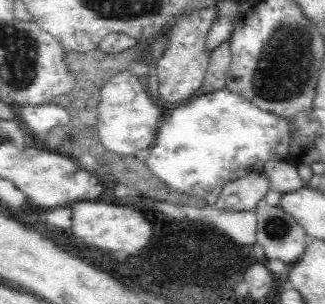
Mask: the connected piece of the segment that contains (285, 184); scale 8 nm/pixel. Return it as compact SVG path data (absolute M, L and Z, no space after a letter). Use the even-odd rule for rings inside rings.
M281 159L281 161L267 161L261 173L267 179L269 191L277 191L283 197L289 195L289 193L295 193L295 191L299 191L299 189L303 189L307 185L301 179L299 167L297 165L291 165L285 159Z

